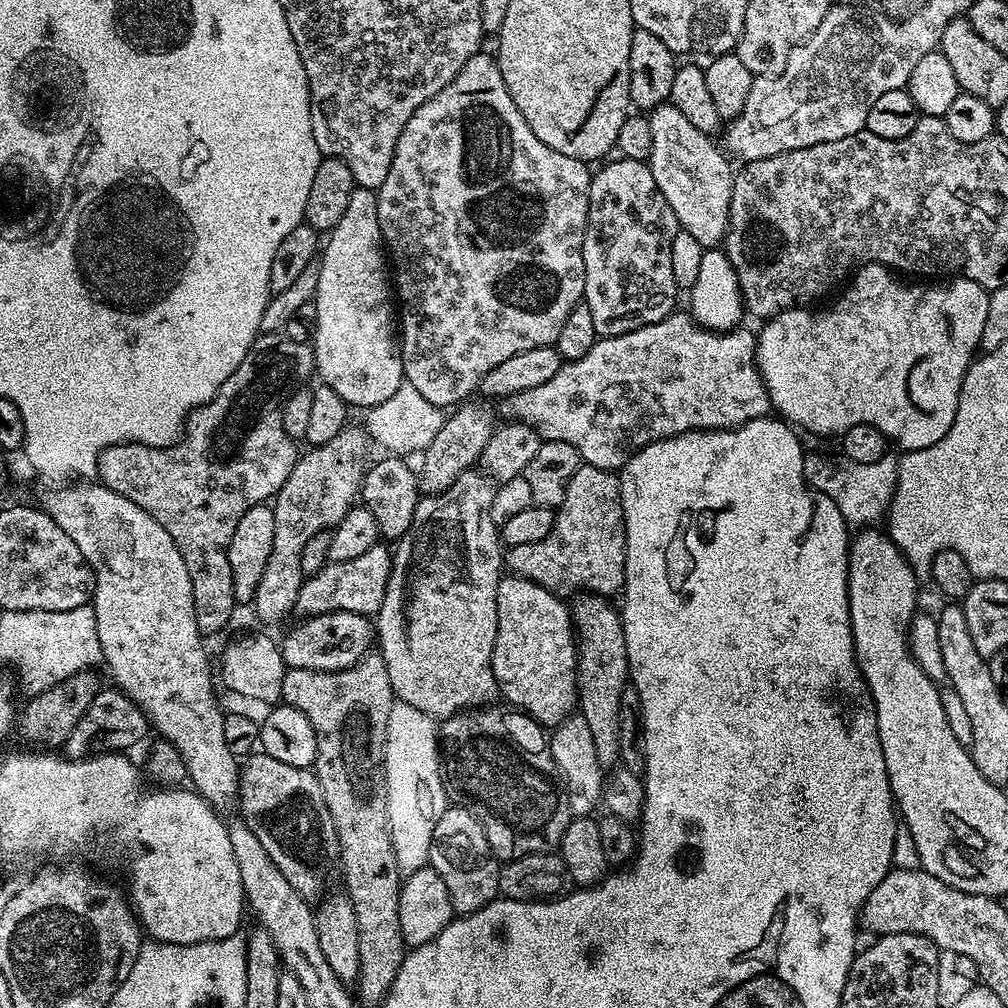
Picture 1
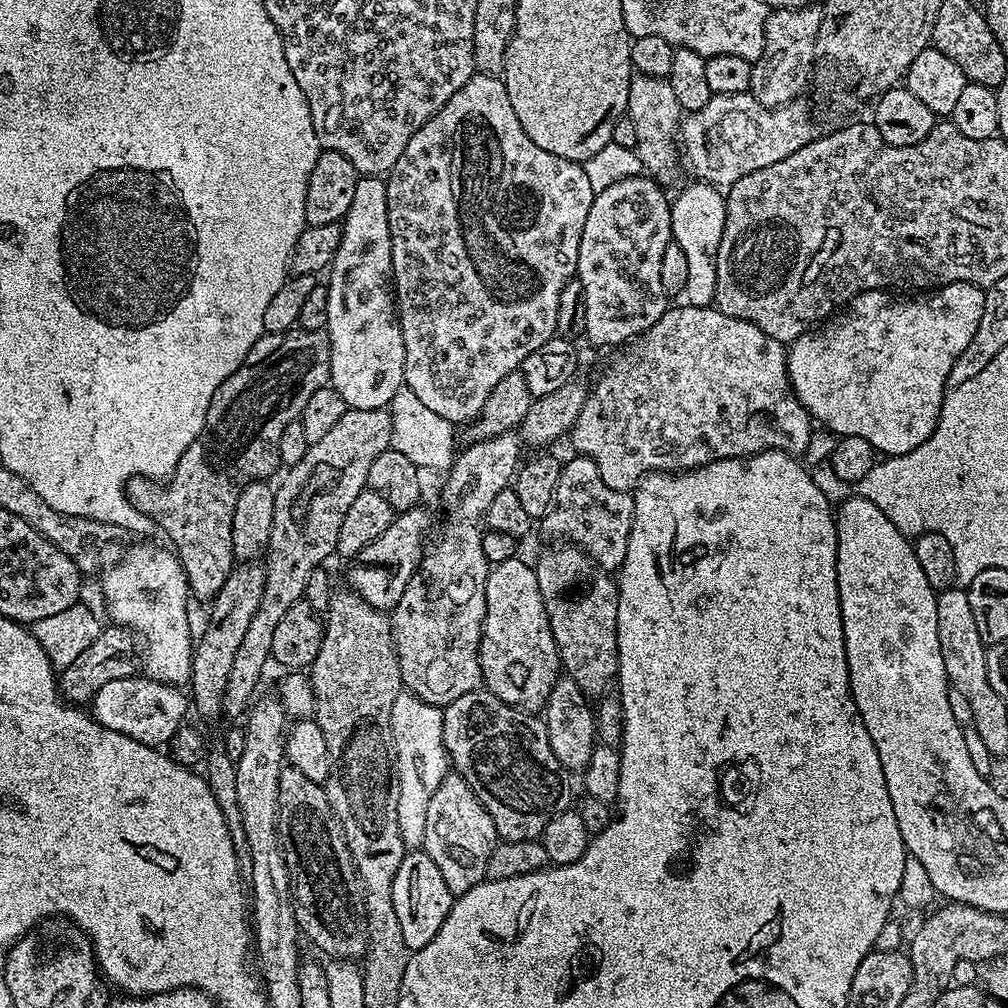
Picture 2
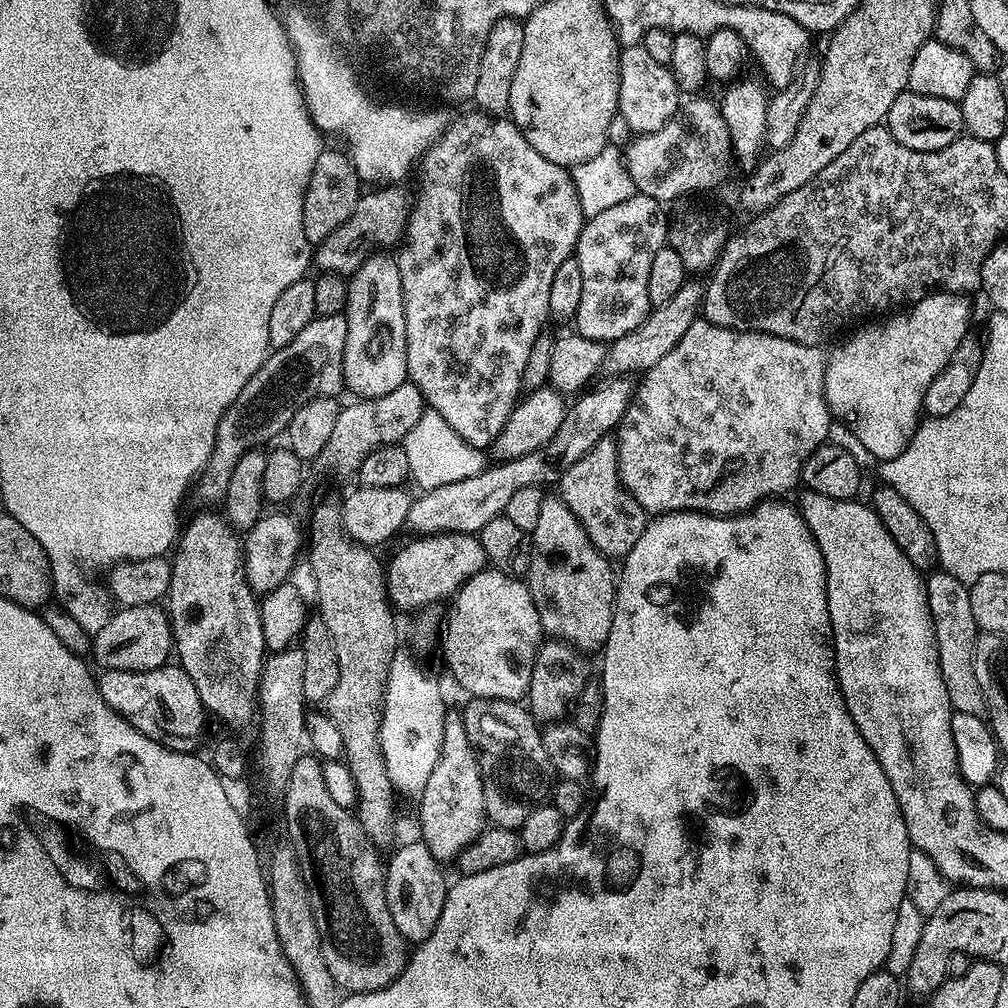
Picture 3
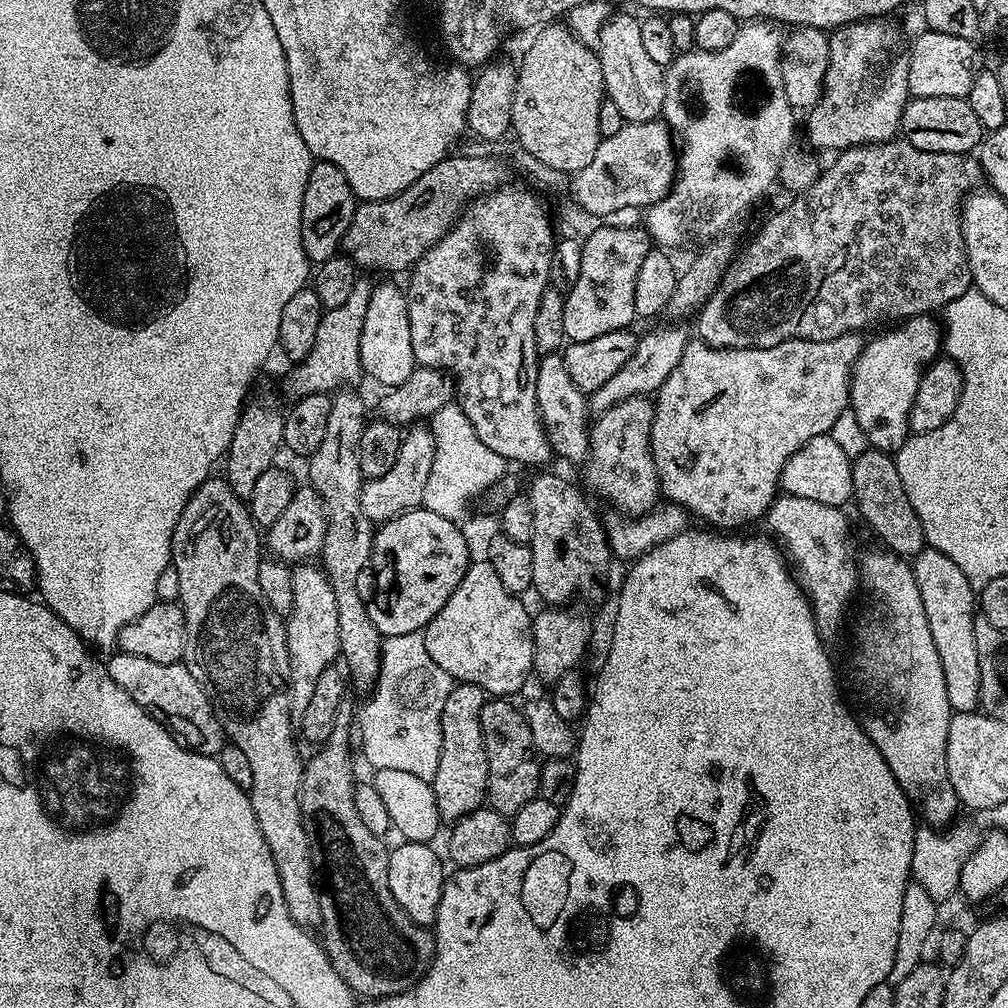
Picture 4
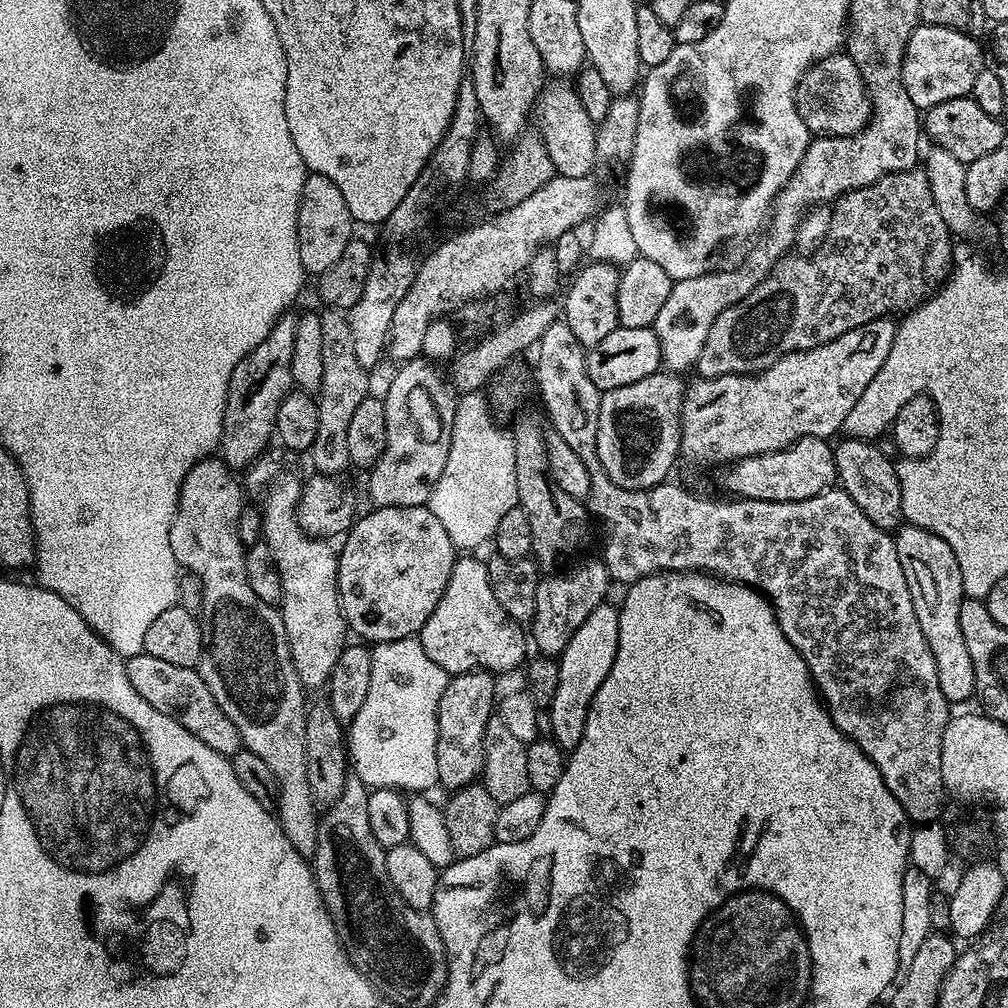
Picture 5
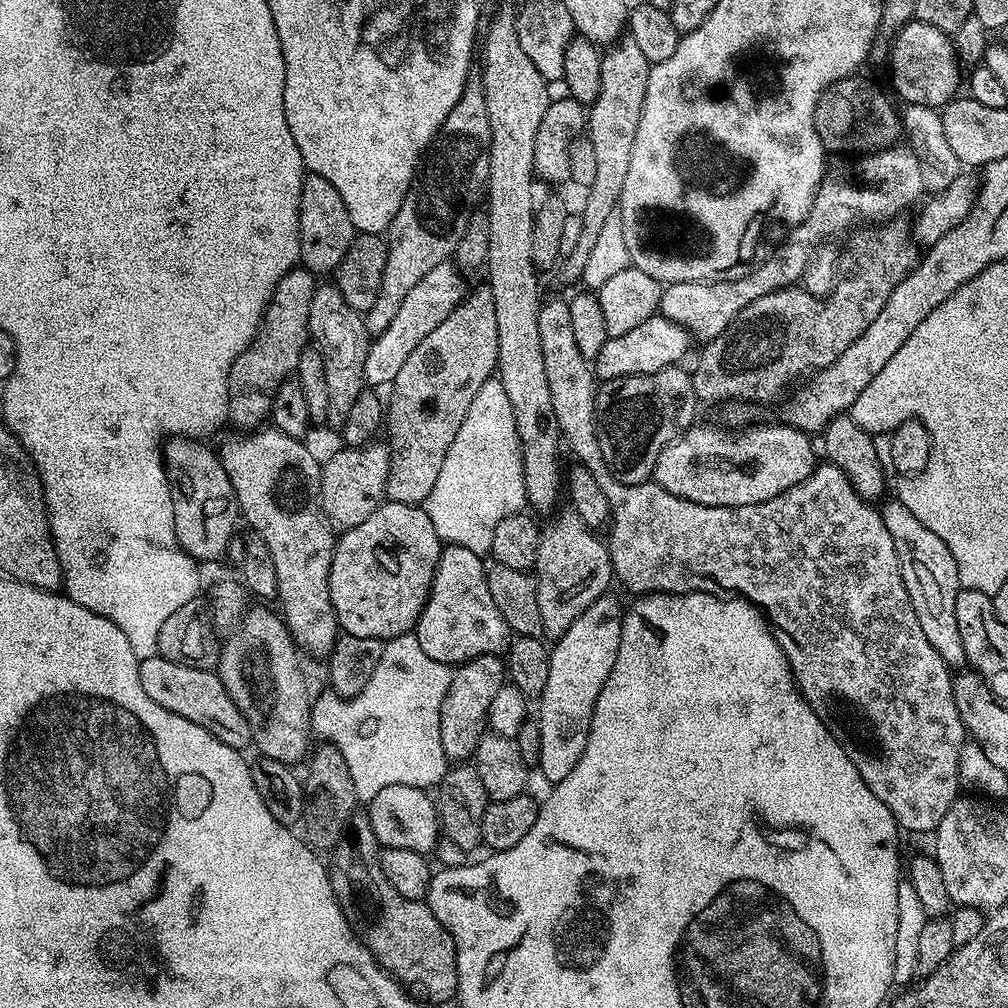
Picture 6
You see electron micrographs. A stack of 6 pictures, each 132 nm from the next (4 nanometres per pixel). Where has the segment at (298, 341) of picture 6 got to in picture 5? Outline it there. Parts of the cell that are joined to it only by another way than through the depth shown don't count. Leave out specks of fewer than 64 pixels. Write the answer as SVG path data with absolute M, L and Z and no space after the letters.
M285 314L270 330L270 334L230 374L228 401L224 411L224 433L218 449L229 469L248 468L274 440L276 419L282 402L293 391L292 359L297 317Z

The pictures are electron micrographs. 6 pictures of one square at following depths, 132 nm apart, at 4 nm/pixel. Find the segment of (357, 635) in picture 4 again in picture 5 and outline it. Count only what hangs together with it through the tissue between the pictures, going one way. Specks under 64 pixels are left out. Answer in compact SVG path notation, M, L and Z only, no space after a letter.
M336 310L325 311L320 316L322 322L322 386L318 393L320 418L318 420L318 438L314 438L310 449L310 457L316 463L315 471L320 474L337 474L350 468L350 446L347 445L347 431L350 430L350 421L354 419L354 410L362 403L362 398L370 395L368 388L369 369L362 366L358 345L352 326L347 315Z

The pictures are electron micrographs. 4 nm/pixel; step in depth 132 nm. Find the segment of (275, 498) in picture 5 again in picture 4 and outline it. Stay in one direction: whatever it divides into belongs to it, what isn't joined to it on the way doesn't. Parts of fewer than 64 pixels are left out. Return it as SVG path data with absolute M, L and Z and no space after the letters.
M301 562L292 568L292 585L294 586L294 606L286 617L288 634L288 690L289 693L304 692L310 694L315 683L322 675L322 670L337 663L340 656L340 639L338 638L338 602L334 602L334 590L323 567L312 562Z

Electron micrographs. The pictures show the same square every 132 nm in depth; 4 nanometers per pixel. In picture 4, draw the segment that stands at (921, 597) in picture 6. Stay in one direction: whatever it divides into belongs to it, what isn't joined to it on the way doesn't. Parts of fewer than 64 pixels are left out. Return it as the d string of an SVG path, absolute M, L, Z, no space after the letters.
M925 546L911 561L914 582L918 582L918 594L922 594L922 606L926 606L926 622L930 622L930 634L938 650L938 662L942 662L942 674L946 678L946 698L950 698L953 713L974 712L980 708L980 683L982 670L978 670L978 646L974 638L974 626L978 619L978 592L958 570L958 566L946 554Z

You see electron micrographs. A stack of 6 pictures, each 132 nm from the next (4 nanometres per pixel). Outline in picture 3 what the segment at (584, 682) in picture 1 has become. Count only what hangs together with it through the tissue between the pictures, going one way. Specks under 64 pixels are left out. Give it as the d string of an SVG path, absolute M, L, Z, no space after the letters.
M545 495L542 511L538 517L538 526L530 533L532 557L526 573L526 583L530 590L530 598L534 598L534 606L540 615L540 624L549 637L572 645L577 652L589 654L599 653L604 647L612 625L612 605L616 602L617 573L612 572L609 557L604 556L590 542L588 532L580 525L578 518L564 505L559 495Z

